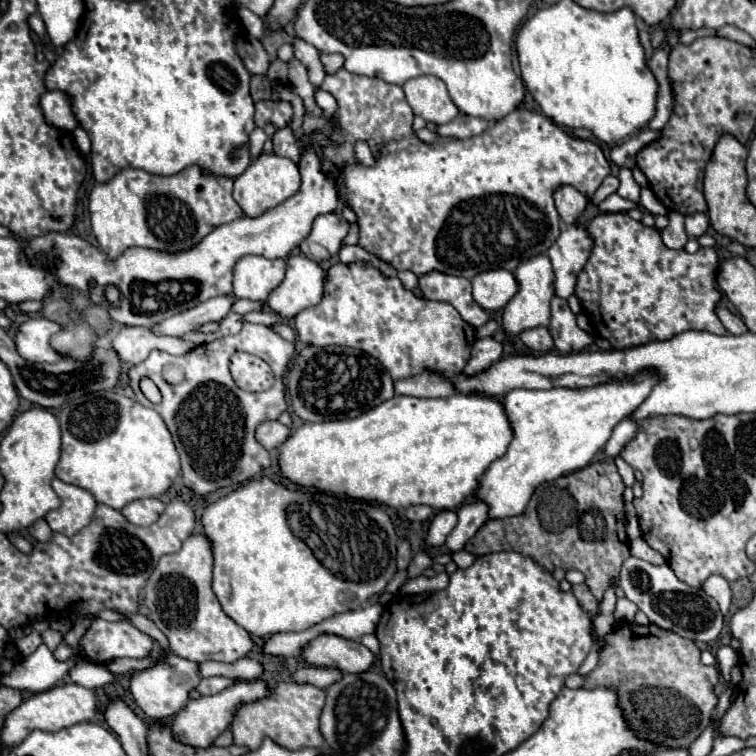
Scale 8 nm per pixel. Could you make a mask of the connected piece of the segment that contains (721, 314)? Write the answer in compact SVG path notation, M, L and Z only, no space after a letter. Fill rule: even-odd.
M718 304L716 306L716 314L718 314L718 318L720 318L720 322L724 324L724 328L730 332L730 334L744 334L744 332L748 332L748 328L746 328L746 324L738 318L738 316L734 316L728 308L724 308L722 304Z

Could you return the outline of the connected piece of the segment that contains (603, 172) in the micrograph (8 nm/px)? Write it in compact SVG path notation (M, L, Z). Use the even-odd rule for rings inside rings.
M296 58L290 60L288 88L290 88L294 94L298 94L298 96L302 98L302 102L304 102L304 108L306 108L306 114L304 114L304 120L302 120L302 130L304 130L304 134L326 134L326 136L332 140L332 146L320 146L320 144L306 144L306 146L304 146L304 144L300 144L300 142L296 140L292 126L286 126L286 128L276 130L276 134L272 136L274 154L284 156L284 158L290 158L292 162L298 164L302 152L304 152L308 146L314 146L316 154L322 158L322 172L330 172L330 170L342 172L342 186L344 186L344 190L346 190L346 194L342 194L342 200L344 200L344 202L356 212L356 216L358 216L358 228L360 228L360 236L358 236L360 240L358 240L358 244L360 244L366 252L370 252L370 254L378 256L380 260L392 264L396 270L410 270L410 272L414 272L416 276L428 274L428 272L434 272L434 270L436 270L436 272L444 272L444 274L462 276L462 278L472 280L476 274L486 272L486 270L496 270L496 268L504 268L504 270L514 272L516 266L518 266L522 260L528 260L528 258L532 258L532 256L536 256L536 254L546 252L546 250L550 248L550 244L552 244L552 242L558 238L558 234L560 234L560 216L558 216L558 212L556 212L556 208L554 208L554 198L552 198L554 190L556 190L558 186L562 186L562 184L570 184L570 186L578 188L582 194L592 196L592 194L596 192L596 188L602 184L602 180L610 174L610 162L604 158L600 146L596 146L596 144L590 142L590 140L580 140L580 138L568 136L560 126L556 126L556 124L554 124L552 120L548 120L544 114L538 114L538 112L532 112L532 110L526 110L526 108L516 108L514 112L510 112L510 114L504 116L502 120L494 122L482 136L472 136L472 138L468 138L468 140L454 140L454 142L446 142L446 144L440 144L440 146L432 146L432 144L422 142L422 140L414 134L414 128L412 128L414 112L412 112L412 108L408 106L408 102L406 102L406 98L404 98L404 90L402 90L400 86L396 86L396 84L388 84L388 82L384 82L384 80L380 80L380 78L356 76L356 74L350 74L348 70L344 70L344 68L340 68L336 74L328 74L328 76L324 78L324 82L320 84L320 90L326 90L326 92L330 92L330 94L336 98L336 102L338 102L336 118L324 116L322 108L316 104L316 98L314 98L316 86L310 84L310 80L308 80L308 76L306 76L306 68L304 68ZM358 140L364 140L364 142L370 146L370 150L372 150L372 154L374 154L374 160L376 160L374 166L364 166L364 164L360 164L360 162L356 160L356 156L354 156L354 142L358 142Z

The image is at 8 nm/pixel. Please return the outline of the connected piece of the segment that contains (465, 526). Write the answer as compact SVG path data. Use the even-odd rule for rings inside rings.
M474 500L474 502L468 502L464 504L460 510L458 510L458 524L456 528L448 534L446 538L446 546L452 550L452 552L460 552L464 548L464 544L478 532L478 528L482 524L488 522L488 504L480 502L480 500Z

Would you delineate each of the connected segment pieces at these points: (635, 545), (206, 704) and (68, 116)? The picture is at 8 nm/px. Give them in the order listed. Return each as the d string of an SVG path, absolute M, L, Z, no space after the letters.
M638 536L636 540L630 541L629 549L631 555L641 558L646 562L656 562L656 564L666 562L664 556L662 556L660 552L656 552L654 548L650 548L648 542L646 542L642 536Z
M256 680L256 682L238 682L238 684L218 692L218 694L200 696L196 700L190 700L188 706L174 718L172 736L176 740L180 740L182 744L188 744L188 746L194 746L194 748L210 748L214 744L214 740L230 726L236 710L242 704L260 700L264 696L270 696L270 690L262 680Z
M44 92L44 96L40 98L40 108L44 112L44 120L48 120L48 124L56 128L74 130L78 126L76 118L72 116L70 100L62 92Z

